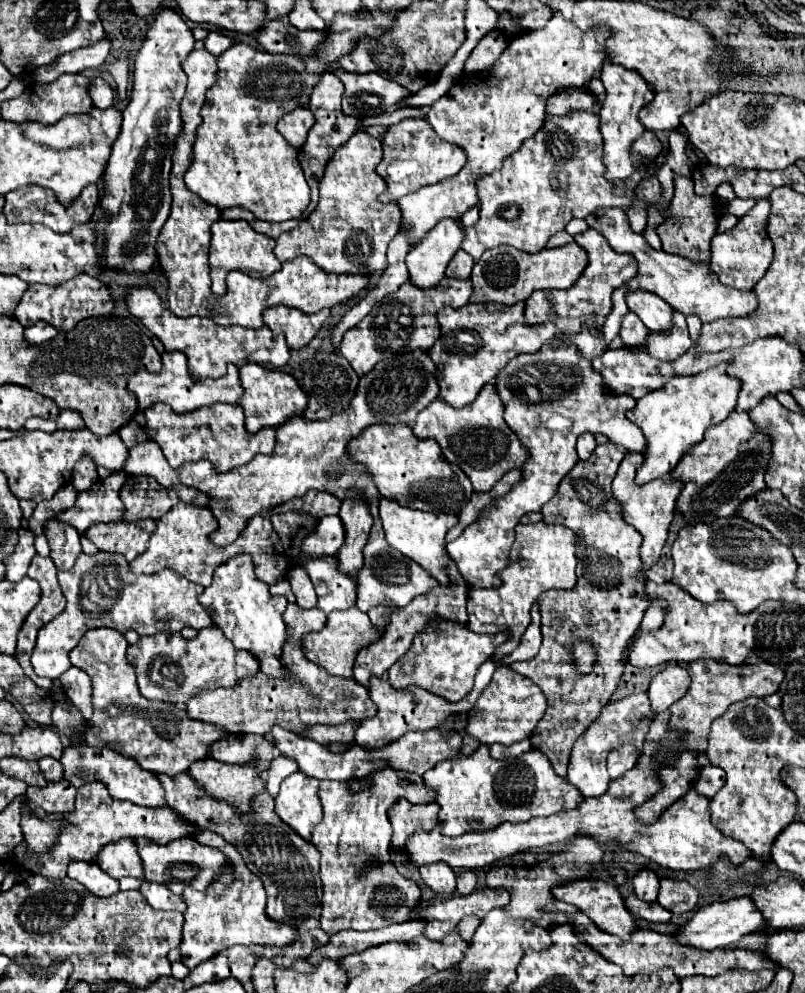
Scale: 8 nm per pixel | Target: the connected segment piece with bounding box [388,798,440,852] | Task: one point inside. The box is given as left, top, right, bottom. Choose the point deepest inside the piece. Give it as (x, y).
(406, 818)

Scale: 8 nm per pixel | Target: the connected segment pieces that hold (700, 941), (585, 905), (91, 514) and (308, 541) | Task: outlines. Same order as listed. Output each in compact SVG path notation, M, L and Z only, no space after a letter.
M742 896L736 900L714 902L710 906L698 908L694 912L694 916L676 930L674 940L680 946L688 946L688 948L716 950L716 948L728 948L728 946L736 944L742 936L758 932L760 928L764 928L764 922L760 922L760 912L756 912L756 908L752 908L752 900L748 900L748 896Z
M588 878L586 880L572 880L572 882L566 882L566 884L554 886L552 896L556 900L562 900L566 904L576 906L578 910L582 910L596 924L596 928L600 928L600 930L604 930L608 934L616 934L622 940L628 940L628 936L632 936L632 928L636 928L634 916L628 912L628 908L624 904L620 892L616 890L616 886L610 884L610 882L588 880Z
M112 474L106 480L98 480L88 492L80 492L74 506L58 516L60 522L70 524L78 532L96 522L122 522L124 504L118 496L126 474Z
M324 516L324 520L320 520L318 526L302 540L300 556L292 564L300 566L304 560L334 556L342 542L344 542L344 526L340 524L340 518Z

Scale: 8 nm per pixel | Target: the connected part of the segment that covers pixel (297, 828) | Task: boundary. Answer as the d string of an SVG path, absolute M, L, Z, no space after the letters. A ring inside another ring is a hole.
M298 770L282 782L280 794L276 796L278 818L304 840L310 840L312 828L320 822L322 816L320 800L316 798L318 786L318 780L302 776L302 772Z

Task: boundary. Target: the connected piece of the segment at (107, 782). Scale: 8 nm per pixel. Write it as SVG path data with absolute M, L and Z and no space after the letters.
M80 744L76 748L66 748L60 762L64 766L64 780L68 780L74 788L80 788L86 782L98 780L108 788L114 800L128 800L146 808L168 808L164 798L164 788L158 776L152 772L144 772L136 764L136 760L128 760L126 756L120 756L118 752L112 752L112 748L104 748L104 746L92 748L92 746Z

